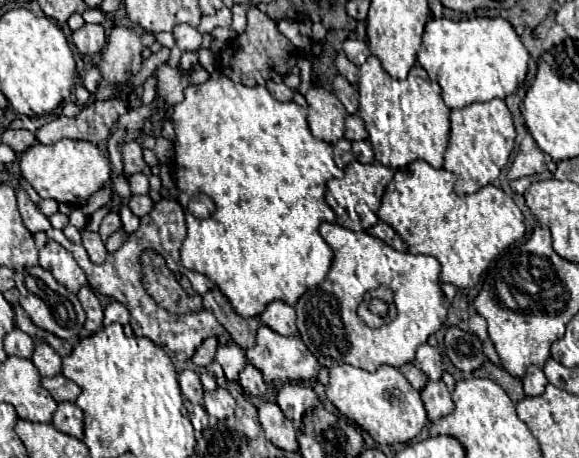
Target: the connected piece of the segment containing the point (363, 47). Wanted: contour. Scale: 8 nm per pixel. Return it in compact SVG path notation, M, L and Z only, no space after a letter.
M344 41L344 53L348 53L348 59L354 63L354 65L362 65L366 59L368 59L368 55L370 55L370 51L368 51L368 45L364 43L364 41Z

